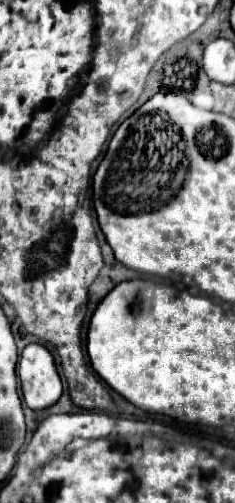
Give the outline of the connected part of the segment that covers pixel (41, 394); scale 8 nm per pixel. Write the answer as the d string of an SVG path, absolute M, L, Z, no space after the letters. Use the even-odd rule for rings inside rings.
M31 343L23 349L21 361L19 361L19 379L21 379L21 391L23 391L23 399L31 409L45 409L49 405L53 405L59 397L61 397L61 379L57 377L57 367L55 367L55 359L49 353L47 347L39 345L39 343Z

